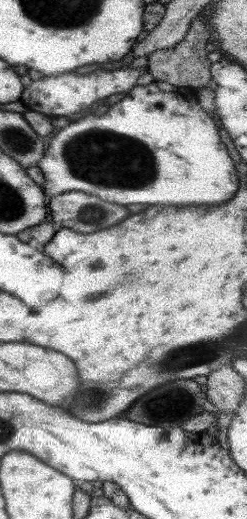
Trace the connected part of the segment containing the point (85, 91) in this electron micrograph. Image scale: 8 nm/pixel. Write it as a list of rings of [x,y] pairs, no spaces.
[[[139,62],[114,72],[101,71],[87,74],[87,76],[63,74],[63,76],[53,76],[53,78],[43,78],[43,80],[39,78],[37,82],[32,82],[24,88],[21,102],[29,111],[35,111],[48,117],[71,116],[71,114],[89,109],[96,100],[131,90],[137,85],[137,78],[147,71],[149,72],[147,64]]]

